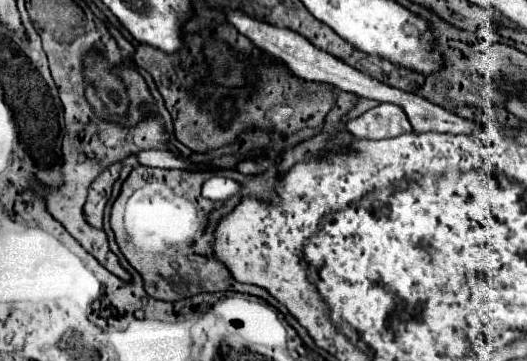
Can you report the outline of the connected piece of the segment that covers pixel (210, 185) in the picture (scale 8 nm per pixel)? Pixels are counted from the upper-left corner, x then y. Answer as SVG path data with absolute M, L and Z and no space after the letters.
M213 177L203 183L203 197L207 197L209 201L227 201L239 191L241 191L241 185L227 177Z

